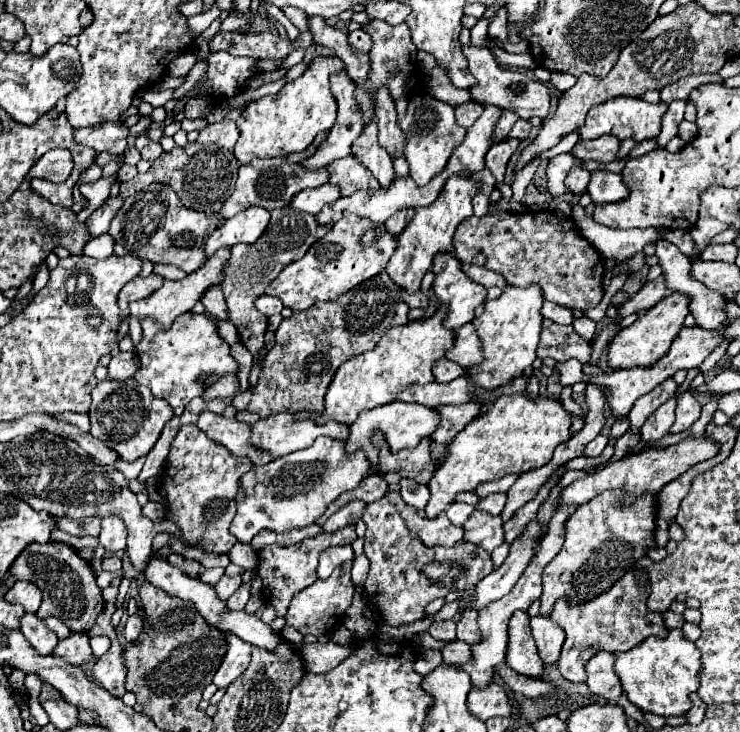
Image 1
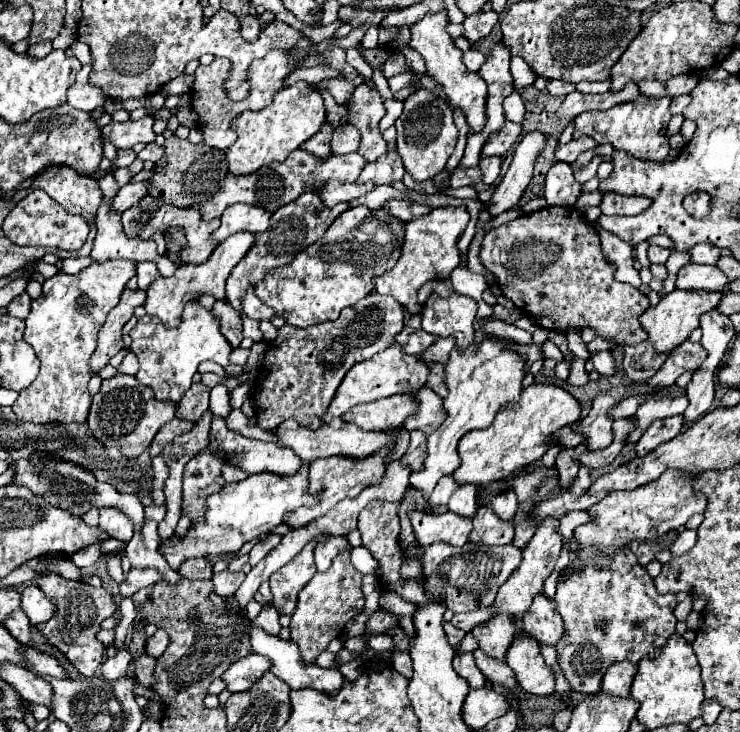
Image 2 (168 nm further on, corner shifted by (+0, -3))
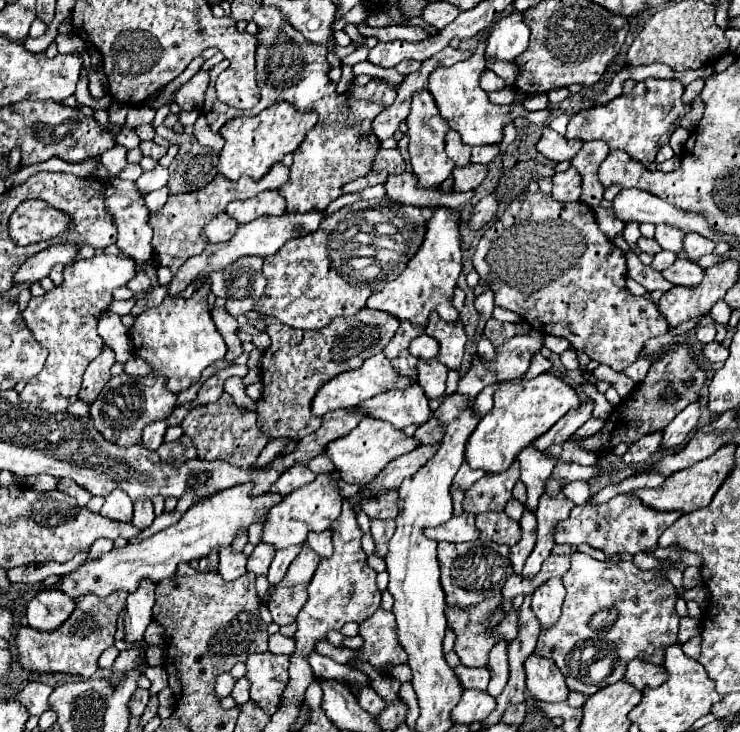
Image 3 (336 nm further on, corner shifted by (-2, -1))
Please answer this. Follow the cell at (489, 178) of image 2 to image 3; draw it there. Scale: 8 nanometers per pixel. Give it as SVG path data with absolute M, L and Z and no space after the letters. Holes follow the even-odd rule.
M468 164L462 168L454 168L454 192L468 192L480 186L486 178L488 168L484 164Z

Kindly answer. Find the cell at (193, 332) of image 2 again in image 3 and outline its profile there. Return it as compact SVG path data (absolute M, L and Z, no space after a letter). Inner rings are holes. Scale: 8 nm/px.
M206 280L206 284L188 300L166 296L160 306L142 312L130 330L134 354L144 358L154 368L156 376L166 376L168 390L174 394L196 384L204 368L226 356L226 342L210 318L210 306L206 302L208 294L210 282Z

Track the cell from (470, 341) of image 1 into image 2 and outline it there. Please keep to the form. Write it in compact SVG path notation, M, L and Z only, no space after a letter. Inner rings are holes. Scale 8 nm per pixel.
M448 336L448 338L438 338L438 340L422 354L422 358L424 358L426 362L442 362L442 364L446 364L446 360L450 358L452 348L454 348L454 340L450 340L450 336Z

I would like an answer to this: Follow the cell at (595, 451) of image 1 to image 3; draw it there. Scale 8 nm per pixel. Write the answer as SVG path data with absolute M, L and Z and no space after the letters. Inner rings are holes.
M576 480L576 482L570 482L564 486L564 494L576 504L584 504L590 498L590 486L588 486L588 482Z

